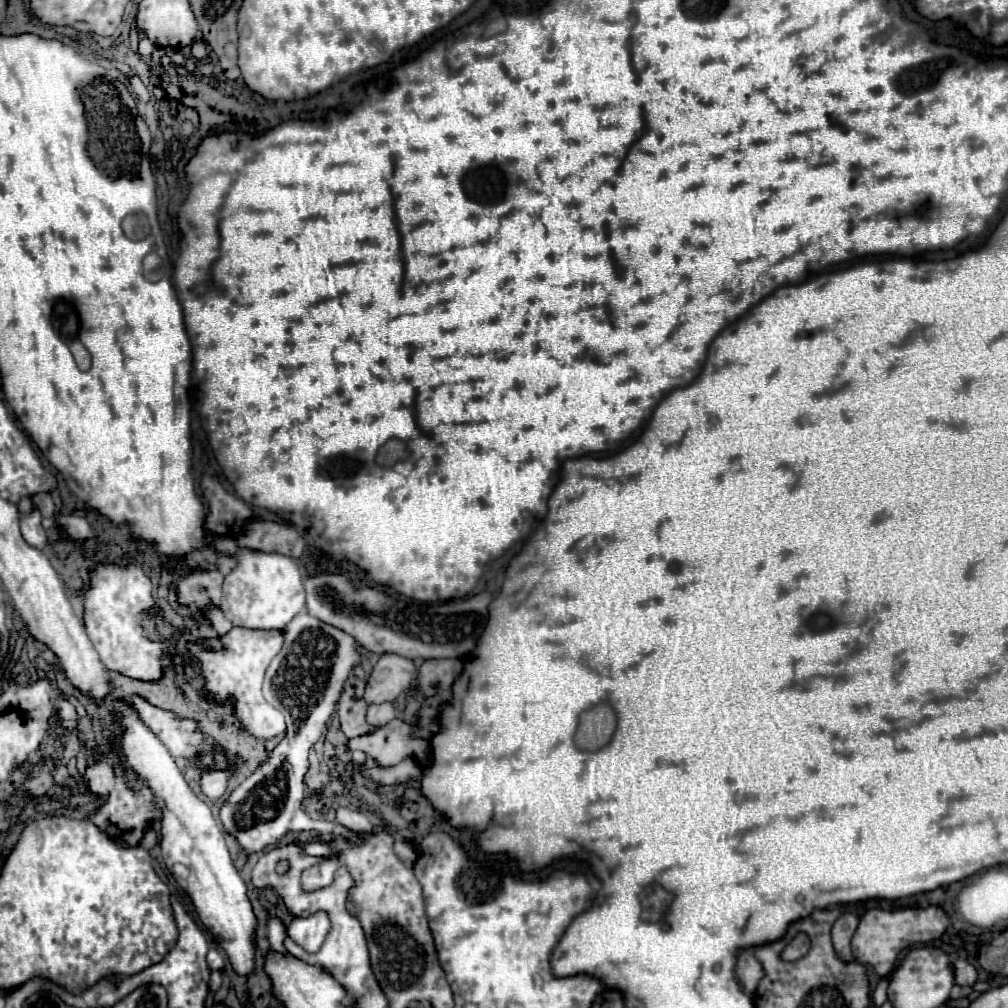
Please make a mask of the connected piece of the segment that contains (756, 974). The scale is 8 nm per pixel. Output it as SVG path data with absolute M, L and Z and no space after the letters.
M741 950L735 972L737 972L737 978L739 978L739 982L743 986L743 992L747 996L753 996L761 978L765 976L765 970L763 970L761 962L755 958L753 950Z

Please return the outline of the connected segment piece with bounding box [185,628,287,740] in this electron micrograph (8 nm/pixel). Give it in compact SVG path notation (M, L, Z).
M231 628L231 632L219 638L221 648L215 650L209 646L207 640L187 642L185 648L189 654L199 662L201 678L203 678L203 698L217 706L225 706L229 700L233 702L233 714L239 720L241 728L247 730L253 738L271 740L275 736L283 736L287 726L283 714L269 706L261 696L261 682L269 662L279 654L281 646L285 644L285 636L281 630L245 630L245 628Z

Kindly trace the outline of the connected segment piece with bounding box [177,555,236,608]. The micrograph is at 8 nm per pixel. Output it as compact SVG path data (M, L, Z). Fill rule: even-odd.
M219 556L218 570L213 572L195 572L195 574L187 574L177 588L179 594L179 602L187 604L187 606L195 606L195 608L205 608L209 604L209 600L220 606L221 603L221 584L224 578L236 566L235 561L225 556Z

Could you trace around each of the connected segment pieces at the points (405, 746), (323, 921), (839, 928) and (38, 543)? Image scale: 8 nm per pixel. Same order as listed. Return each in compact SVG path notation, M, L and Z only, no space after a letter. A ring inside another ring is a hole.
M391 720L373 734L349 740L351 750L363 750L381 766L399 764L407 756L425 756L429 750L427 740L409 738L411 728L401 720Z
M317 912L307 918L293 918L287 928L289 938L307 952L317 952L327 932L329 932L329 918L325 912Z
M845 912L841 918L837 918L837 922L833 924L833 946L835 946L835 952L839 954L839 958L843 960L853 960L851 958L851 948L849 948L849 942L851 942L851 936L855 934L857 930L857 924L859 924L859 916L855 912Z
M37 508L21 516L21 534L35 548L43 548L47 544L47 534L41 526L41 514Z

